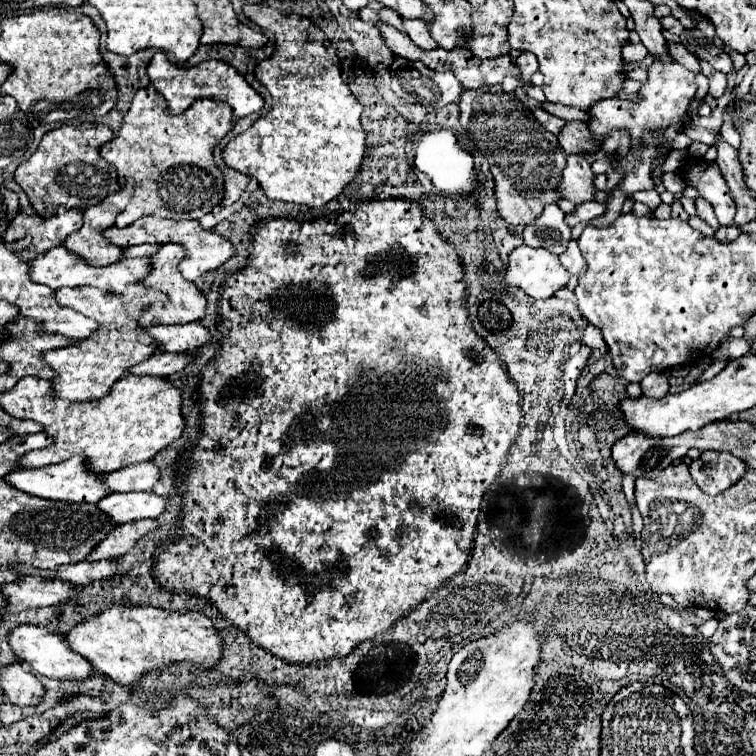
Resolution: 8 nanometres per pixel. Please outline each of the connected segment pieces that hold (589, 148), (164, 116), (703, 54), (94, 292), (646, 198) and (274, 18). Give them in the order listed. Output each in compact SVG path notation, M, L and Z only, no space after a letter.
M567 122L567 128L563 128L557 138L565 154L595 154L599 150L599 144L585 122Z
M141 88L137 90L133 104L129 112L123 118L123 126L115 140L107 142L101 148L101 156L115 164L119 178L127 180L129 176L135 176L135 194L125 208L125 212L119 214L119 220L115 222L117 228L133 224L141 216L163 216L163 218L201 218L209 214L215 206L221 204L225 196L223 186L223 172L217 168L213 158L213 148L227 136L227 132L233 128L233 110L229 104L215 104L213 100L197 100L187 112L175 116L169 114L167 102L163 96L153 88Z
M685 30L683 36L681 36L681 44L687 46L687 44L693 44L695 42L695 48L691 46L689 50L699 58L699 60L705 60L709 62L717 72L723 72L723 74L729 74L733 72L733 62L729 58L729 54L723 50L723 46L719 42L713 42L711 38L707 38L701 30Z
M133 284L121 294L103 294L103 290L99 288L61 288L57 290L57 300L59 304L67 304L83 312L85 316L95 318L101 326L99 332L83 340L81 346L69 346L55 352L47 352L45 360L57 372L53 380L53 389L59 398L67 398L73 402L105 398L111 386L119 378L127 376L127 370L131 366L141 364L143 360L157 354L159 344L143 332L143 328L139 326L139 316L153 302L169 304L169 298L161 290L145 288L141 284Z
M637 192L637 194L633 194L633 200L643 202L645 206L649 206L649 210L651 210L651 212L653 212L653 210L657 210L657 208L659 208L659 204L661 204L661 198L659 198L659 194L657 194L657 192Z
M247 4L243 12L251 22L261 22L263 30L269 30L277 36L273 56L261 62L261 72L257 70L255 74L257 80L271 92L273 106L267 116L253 122L249 130L235 136L225 146L223 158L227 166L255 178L269 198L319 208L335 196L343 194L343 190L353 182L361 168L367 148L367 134L361 128L363 106L341 78L341 64L335 48L309 18L297 14L283 14L281 10L261 4Z

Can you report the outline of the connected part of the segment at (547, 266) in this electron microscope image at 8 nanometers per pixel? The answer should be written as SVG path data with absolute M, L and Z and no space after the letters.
M519 246L511 252L505 284L521 288L531 298L551 298L559 288L567 286L569 272L561 266L559 258L545 248Z

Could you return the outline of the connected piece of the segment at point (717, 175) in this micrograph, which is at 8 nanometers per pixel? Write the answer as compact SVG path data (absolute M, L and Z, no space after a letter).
M699 160L699 162L695 162L695 168L691 168L685 174L685 180L689 186L697 188L705 200L711 202L719 224L731 226L733 216L735 216L735 202L731 200L729 188L723 182L723 174L719 172L717 164Z

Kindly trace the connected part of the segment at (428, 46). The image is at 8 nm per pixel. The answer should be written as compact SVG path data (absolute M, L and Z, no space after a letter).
M403 20L403 26L405 26L409 38L417 46L421 46L421 50L435 50L437 48L437 44L431 38L431 32L429 32L425 20Z

